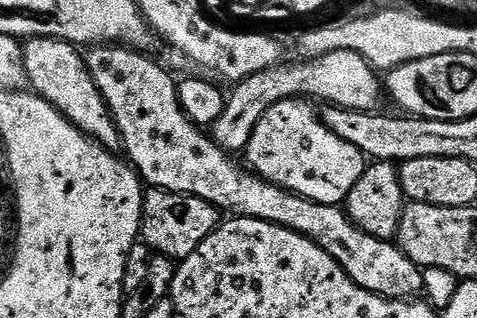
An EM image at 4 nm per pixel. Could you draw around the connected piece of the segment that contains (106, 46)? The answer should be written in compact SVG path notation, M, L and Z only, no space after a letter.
M101 43L93 46L89 51L92 52L87 52L86 55L88 72L90 77L94 77L94 85L98 85L106 105L112 110L112 120L116 122L116 127L120 130L123 154L149 188L202 197L202 201L214 205L221 212L231 213L236 217L270 221L274 225L282 225L294 233L302 233L304 237L314 241L322 249L326 249L326 253L330 253L330 257L334 257L334 261L338 261L342 265L342 269L348 274L350 281L354 281L359 287L370 293L380 295L383 299L411 300L423 292L423 270L417 267L414 261L410 261L410 257L406 257L406 253L402 253L395 242L370 237L370 233L366 233L358 225L354 225L354 221L343 206L310 201L284 187L269 183L267 179L263 179L243 166L240 168L232 160L235 158L229 152L220 148L211 137L186 117L186 113L180 107L180 98L176 92L177 80L175 78L172 80L151 59L153 57L151 54L134 51L127 45L115 43Z

